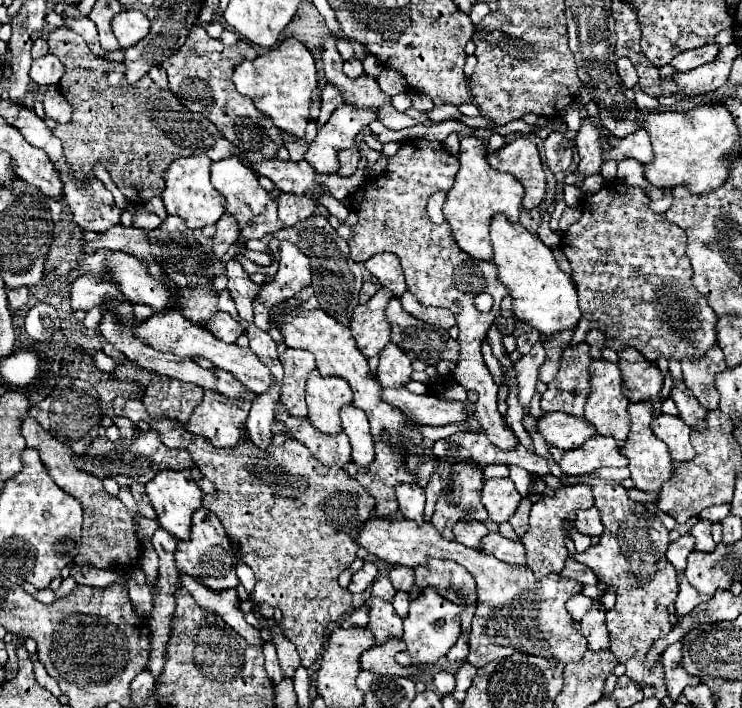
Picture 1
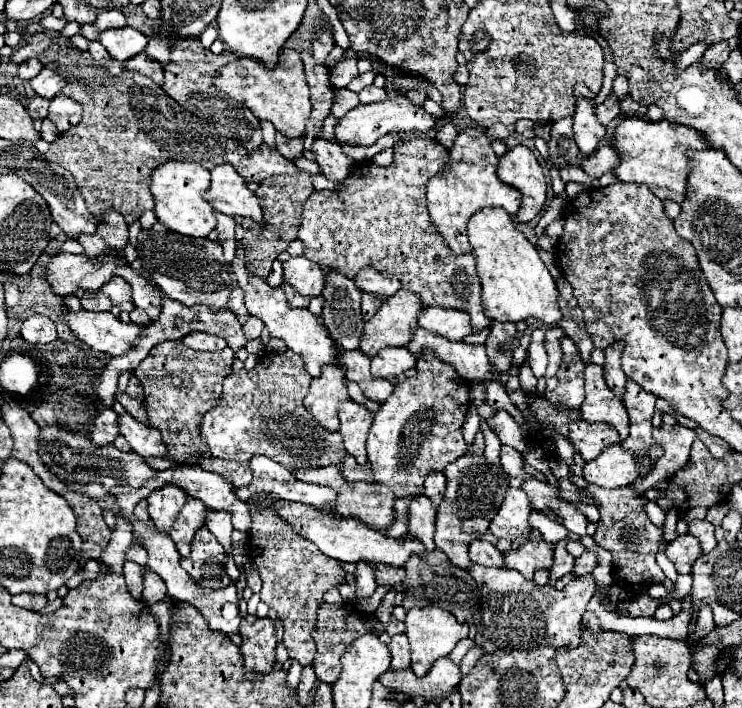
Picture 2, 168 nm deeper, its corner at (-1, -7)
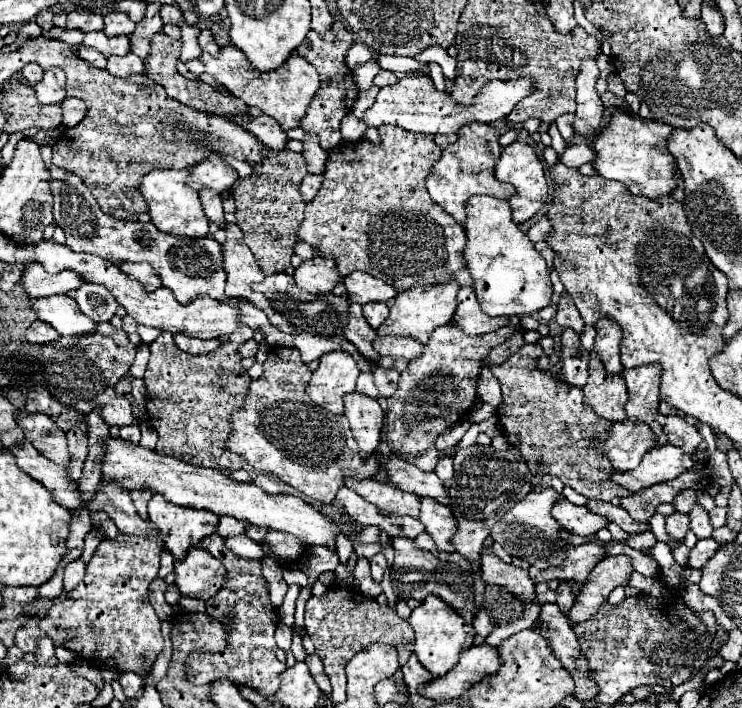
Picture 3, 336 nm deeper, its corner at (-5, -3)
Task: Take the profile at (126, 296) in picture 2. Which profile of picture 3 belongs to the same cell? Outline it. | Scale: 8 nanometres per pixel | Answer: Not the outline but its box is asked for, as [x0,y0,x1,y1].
[120,262,160,292]

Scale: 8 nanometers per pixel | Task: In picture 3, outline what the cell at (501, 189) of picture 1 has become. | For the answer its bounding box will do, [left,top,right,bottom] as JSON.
[426,122,514,226]

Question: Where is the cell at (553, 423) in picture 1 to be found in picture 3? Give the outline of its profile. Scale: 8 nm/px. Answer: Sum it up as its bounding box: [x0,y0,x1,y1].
[598,422,654,470]

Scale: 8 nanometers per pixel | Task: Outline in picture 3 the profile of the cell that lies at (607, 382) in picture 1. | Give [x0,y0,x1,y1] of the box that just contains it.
[582,352,628,422]

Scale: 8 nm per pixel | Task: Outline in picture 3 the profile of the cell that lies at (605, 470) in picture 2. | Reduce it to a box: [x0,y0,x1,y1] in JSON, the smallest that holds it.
[610,444,702,492]

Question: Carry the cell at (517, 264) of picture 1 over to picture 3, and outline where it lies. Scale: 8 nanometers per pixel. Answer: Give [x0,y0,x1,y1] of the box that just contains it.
[466,196,552,316]

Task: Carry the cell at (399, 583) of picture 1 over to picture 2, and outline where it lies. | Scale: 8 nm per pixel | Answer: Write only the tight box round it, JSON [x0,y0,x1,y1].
[374,566,406,588]

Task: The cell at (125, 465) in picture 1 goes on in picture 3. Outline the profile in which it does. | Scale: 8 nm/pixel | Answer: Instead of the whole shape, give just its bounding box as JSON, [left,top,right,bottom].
[18,410,72,466]

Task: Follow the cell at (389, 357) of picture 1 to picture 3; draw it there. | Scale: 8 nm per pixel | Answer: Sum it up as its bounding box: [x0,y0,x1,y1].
[374,336,424,360]

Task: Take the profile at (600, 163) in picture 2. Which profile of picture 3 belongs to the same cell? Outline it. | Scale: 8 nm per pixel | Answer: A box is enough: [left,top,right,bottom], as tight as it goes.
[560,144,596,168]

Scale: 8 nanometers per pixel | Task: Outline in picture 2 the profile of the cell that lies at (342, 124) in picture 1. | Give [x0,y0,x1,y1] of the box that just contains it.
[336,96,438,146]

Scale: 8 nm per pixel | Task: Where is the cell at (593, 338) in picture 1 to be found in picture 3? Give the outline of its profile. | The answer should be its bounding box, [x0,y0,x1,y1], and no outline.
[556,292,584,334]

